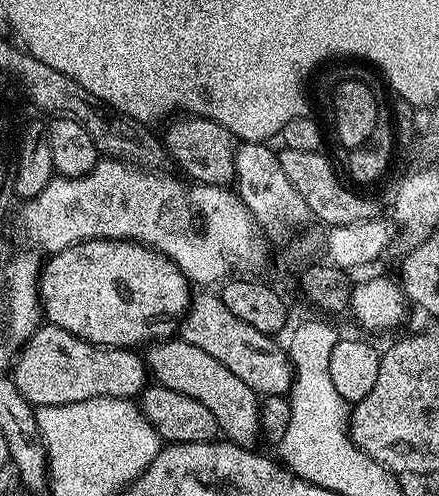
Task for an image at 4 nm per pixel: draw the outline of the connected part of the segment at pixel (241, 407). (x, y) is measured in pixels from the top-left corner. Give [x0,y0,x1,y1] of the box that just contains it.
[143,338,262,446]

